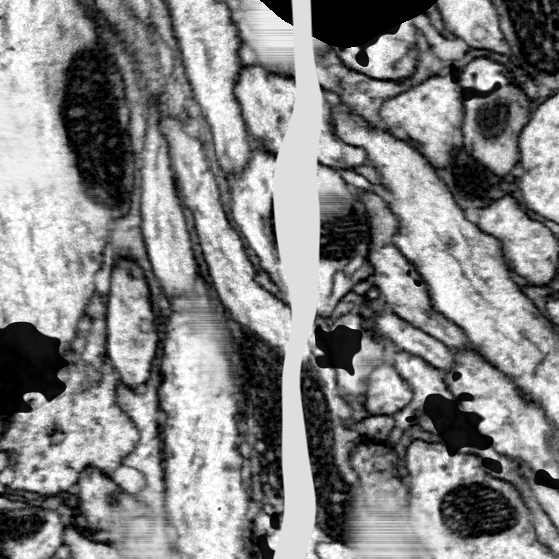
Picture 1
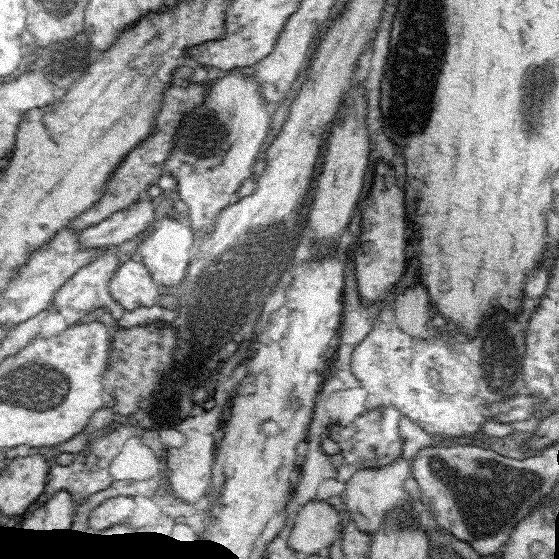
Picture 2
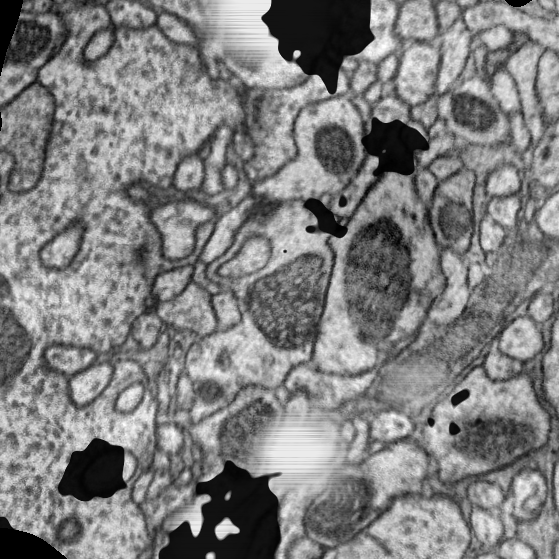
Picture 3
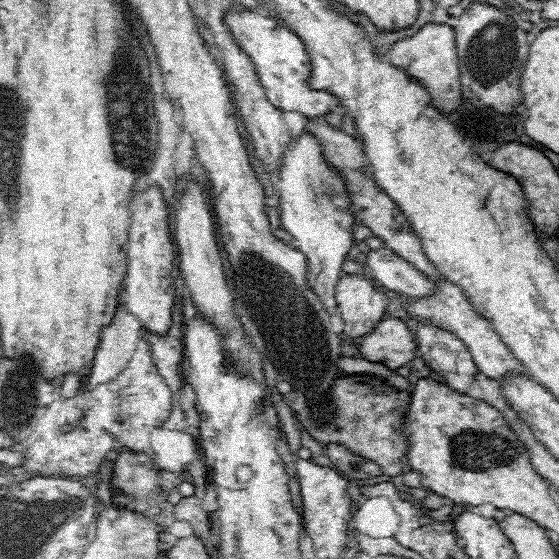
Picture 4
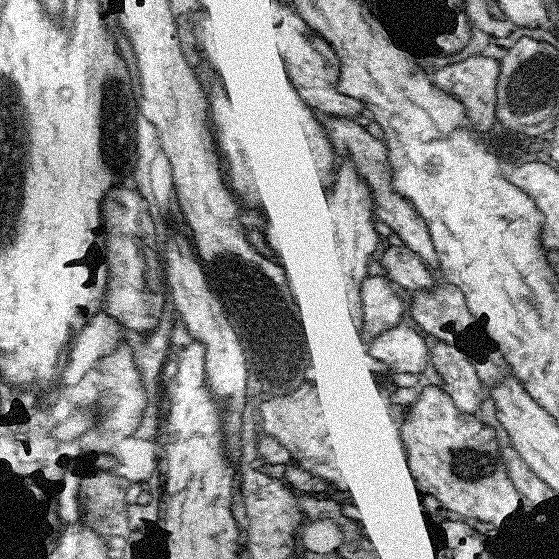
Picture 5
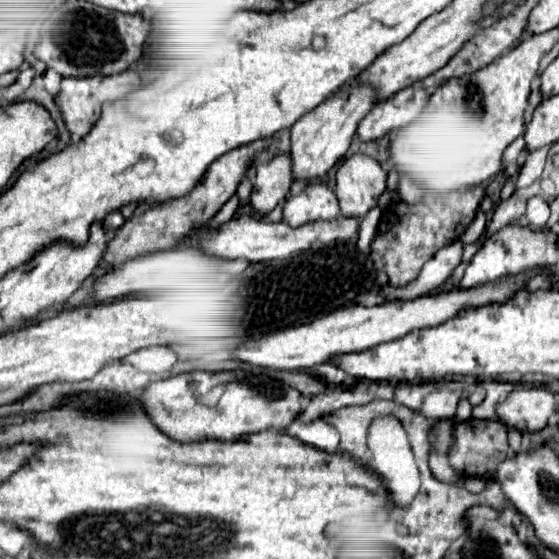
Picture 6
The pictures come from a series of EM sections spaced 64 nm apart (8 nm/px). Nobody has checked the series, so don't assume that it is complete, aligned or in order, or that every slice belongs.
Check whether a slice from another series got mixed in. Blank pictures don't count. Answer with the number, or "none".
3

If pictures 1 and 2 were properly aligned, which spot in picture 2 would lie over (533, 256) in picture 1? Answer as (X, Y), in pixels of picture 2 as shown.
(3, 125)

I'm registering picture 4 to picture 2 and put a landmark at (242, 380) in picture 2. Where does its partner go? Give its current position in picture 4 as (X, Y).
(276, 428)

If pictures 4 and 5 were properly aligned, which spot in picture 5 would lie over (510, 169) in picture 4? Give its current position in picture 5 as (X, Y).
(523, 183)

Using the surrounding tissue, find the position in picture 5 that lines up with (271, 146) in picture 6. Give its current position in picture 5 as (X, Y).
(428, 259)

